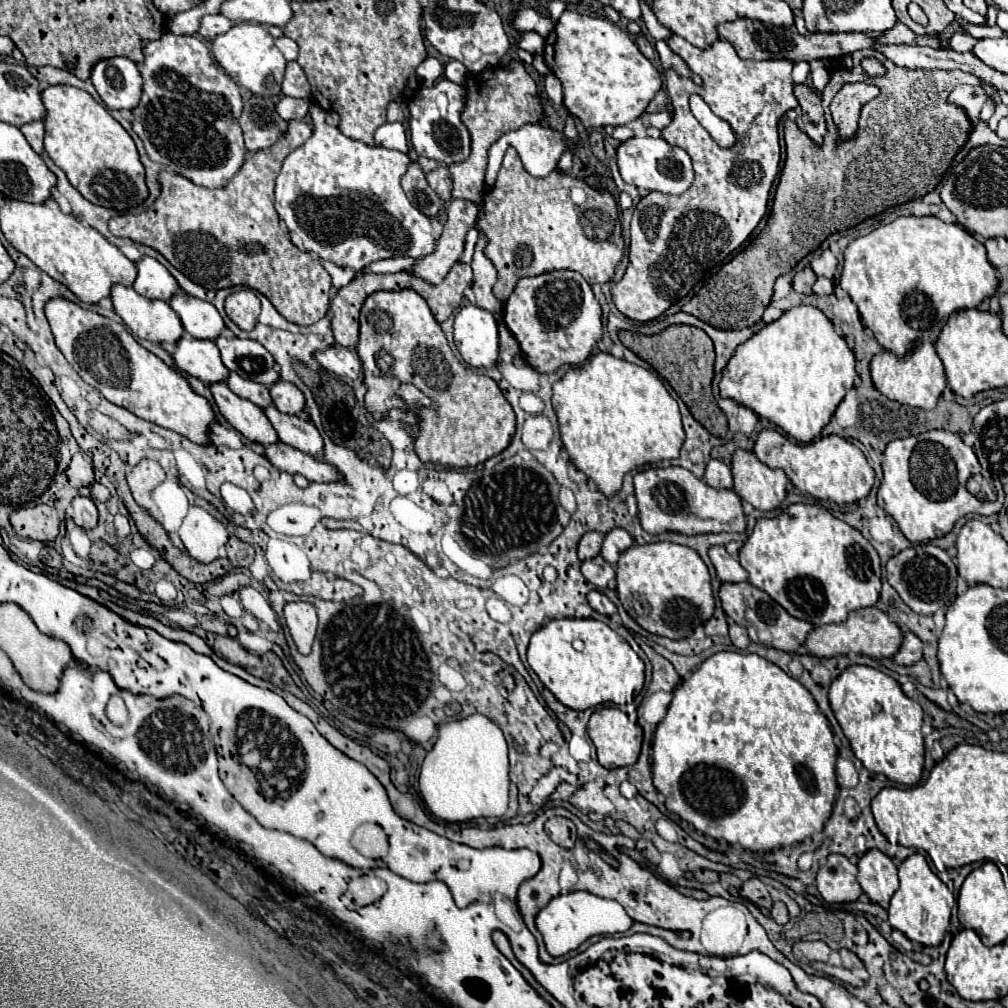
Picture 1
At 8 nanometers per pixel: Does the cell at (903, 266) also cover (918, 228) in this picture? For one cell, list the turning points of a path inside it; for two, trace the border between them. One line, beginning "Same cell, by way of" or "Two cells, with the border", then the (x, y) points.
Same cell, by way of (917, 248)

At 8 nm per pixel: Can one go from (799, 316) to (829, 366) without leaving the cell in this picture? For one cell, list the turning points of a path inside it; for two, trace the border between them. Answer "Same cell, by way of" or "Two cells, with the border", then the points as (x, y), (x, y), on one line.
Same cell, by way of (819, 343), (825, 364)

